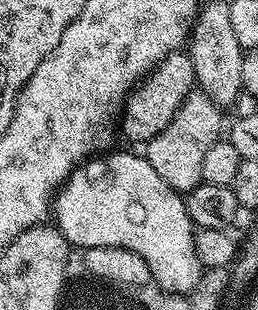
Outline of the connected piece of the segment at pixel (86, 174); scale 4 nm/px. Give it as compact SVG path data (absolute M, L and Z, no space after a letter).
M119 151L116 155L91 157L76 167L67 182L58 188L53 200L53 219L60 233L72 248L124 247L137 253L145 261L148 276L163 293L183 294L185 287L197 285L201 264L195 252L196 228L191 222L184 196L175 191L153 170L142 154L130 155Z

